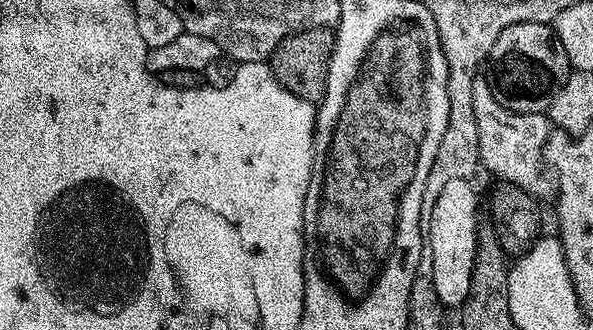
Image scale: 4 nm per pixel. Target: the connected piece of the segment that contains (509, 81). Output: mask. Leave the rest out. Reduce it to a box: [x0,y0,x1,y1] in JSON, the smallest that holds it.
[489,29,573,114]

